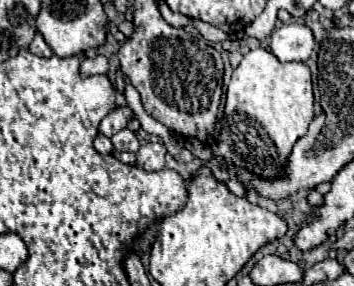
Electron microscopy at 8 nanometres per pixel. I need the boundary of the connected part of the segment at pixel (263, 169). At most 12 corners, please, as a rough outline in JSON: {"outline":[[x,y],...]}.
{"outline":[[250,50],[214,152],[278,178],[314,120],[310,68]]}

